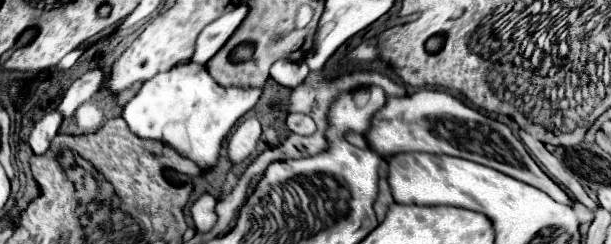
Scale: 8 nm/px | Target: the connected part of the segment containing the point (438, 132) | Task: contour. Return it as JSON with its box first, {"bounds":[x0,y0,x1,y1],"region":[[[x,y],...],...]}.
{"bounds":[364,88,574,206],"region":[[[422,88],[402,98],[388,96],[386,104],[370,120],[370,130],[366,130],[364,140],[380,158],[390,158],[402,152],[430,152],[430,154],[458,156],[494,168],[498,172],[504,172],[516,180],[528,182],[530,186],[536,186],[542,192],[550,194],[560,204],[566,206],[574,204],[570,194],[562,186],[558,186],[534,162],[524,142],[516,134],[512,134],[512,130],[506,124],[484,116],[482,112],[466,106],[462,100],[442,90]]]}

